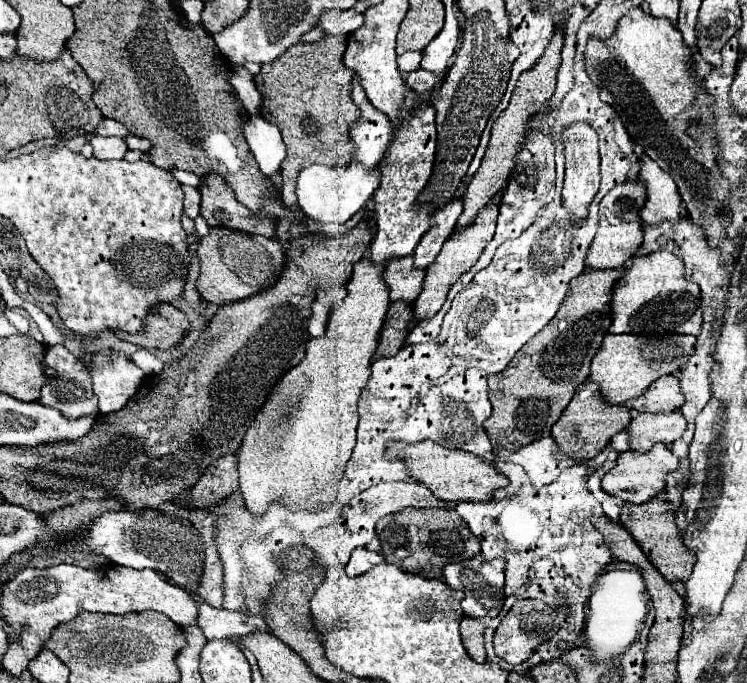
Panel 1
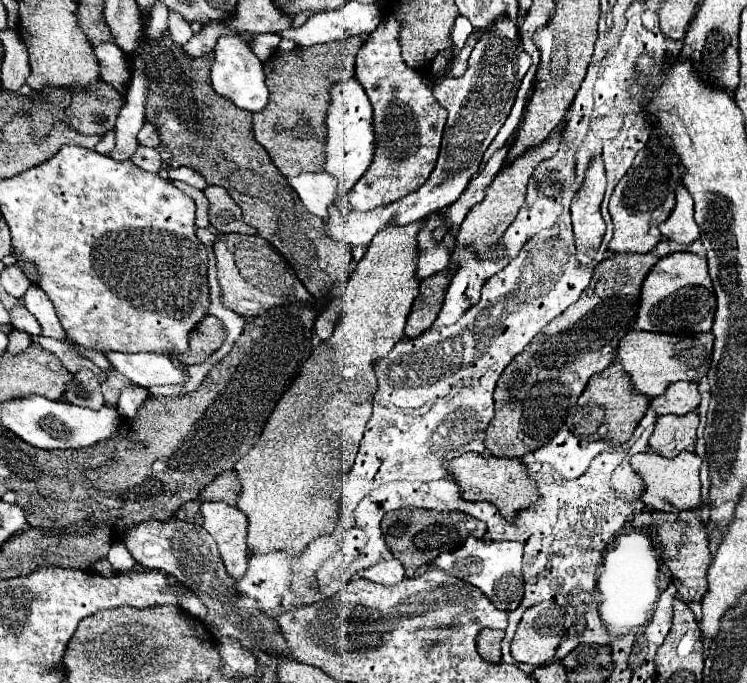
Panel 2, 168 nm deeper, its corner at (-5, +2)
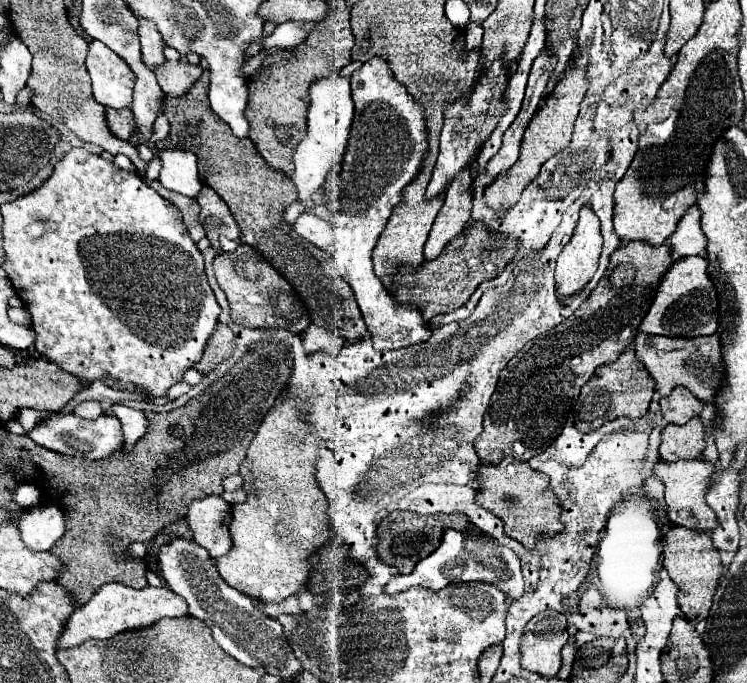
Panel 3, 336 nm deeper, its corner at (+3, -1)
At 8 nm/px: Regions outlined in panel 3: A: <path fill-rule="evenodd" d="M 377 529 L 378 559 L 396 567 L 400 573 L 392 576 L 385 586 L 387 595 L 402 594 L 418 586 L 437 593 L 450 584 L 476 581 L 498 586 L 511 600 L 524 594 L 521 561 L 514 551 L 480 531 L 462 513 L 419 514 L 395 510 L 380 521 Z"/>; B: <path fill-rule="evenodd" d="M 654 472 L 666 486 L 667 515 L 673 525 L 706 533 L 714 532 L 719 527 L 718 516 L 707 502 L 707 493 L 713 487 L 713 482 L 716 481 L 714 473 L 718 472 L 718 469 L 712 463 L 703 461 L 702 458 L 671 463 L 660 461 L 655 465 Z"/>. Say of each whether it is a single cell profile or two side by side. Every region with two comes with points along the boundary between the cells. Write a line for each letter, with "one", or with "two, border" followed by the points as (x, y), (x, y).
A: two, border (470, 523), (462, 529), (448, 527), (441, 534), (435, 548), (408, 574), (400, 574)
B: one

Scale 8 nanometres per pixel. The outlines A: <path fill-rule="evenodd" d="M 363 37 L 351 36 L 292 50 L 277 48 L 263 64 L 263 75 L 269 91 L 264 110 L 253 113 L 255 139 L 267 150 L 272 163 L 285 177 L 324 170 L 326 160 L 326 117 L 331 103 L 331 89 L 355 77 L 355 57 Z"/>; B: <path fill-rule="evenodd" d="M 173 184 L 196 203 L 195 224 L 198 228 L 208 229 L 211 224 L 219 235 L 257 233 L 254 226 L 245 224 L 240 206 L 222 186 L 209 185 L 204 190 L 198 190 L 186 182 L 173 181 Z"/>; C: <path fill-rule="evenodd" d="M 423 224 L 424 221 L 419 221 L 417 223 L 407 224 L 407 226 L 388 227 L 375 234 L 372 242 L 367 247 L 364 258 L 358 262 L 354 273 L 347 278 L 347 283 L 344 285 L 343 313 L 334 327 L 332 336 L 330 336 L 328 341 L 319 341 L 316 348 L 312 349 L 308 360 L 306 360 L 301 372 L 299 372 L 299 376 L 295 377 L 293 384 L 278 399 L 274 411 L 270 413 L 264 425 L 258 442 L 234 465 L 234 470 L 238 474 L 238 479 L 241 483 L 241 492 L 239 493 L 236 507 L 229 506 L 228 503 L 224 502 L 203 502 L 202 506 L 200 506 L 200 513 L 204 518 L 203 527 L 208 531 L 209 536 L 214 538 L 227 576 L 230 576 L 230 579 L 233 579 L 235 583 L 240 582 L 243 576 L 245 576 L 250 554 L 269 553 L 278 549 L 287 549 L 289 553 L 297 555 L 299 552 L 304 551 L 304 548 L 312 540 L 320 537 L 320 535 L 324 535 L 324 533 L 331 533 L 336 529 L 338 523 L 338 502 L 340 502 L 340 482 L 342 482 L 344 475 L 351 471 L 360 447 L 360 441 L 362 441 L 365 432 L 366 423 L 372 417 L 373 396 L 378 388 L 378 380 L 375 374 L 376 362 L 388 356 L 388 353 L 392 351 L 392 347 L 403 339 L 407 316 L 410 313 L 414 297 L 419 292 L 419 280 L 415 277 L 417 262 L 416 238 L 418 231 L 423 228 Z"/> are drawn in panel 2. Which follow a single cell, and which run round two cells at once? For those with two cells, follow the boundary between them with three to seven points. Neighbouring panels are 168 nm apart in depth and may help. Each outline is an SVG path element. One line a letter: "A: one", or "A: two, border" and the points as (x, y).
A: one
B: two, border (203, 190), (208, 203), (209, 223)
C: two, border (236, 507), (245, 515), (247, 520), (246, 542), (250, 553)

